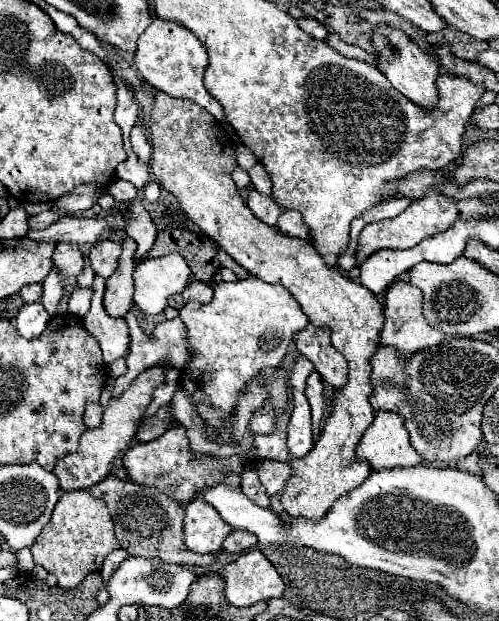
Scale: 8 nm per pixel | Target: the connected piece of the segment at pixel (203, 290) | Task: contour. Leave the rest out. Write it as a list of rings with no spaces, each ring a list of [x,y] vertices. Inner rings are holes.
[[[192,279],[192,281],[186,285],[186,289],[184,289],[180,295],[174,295],[174,297],[170,297],[168,305],[172,305],[174,309],[182,309],[182,305],[186,305],[188,301],[210,303],[210,297],[212,297],[212,285]]]

